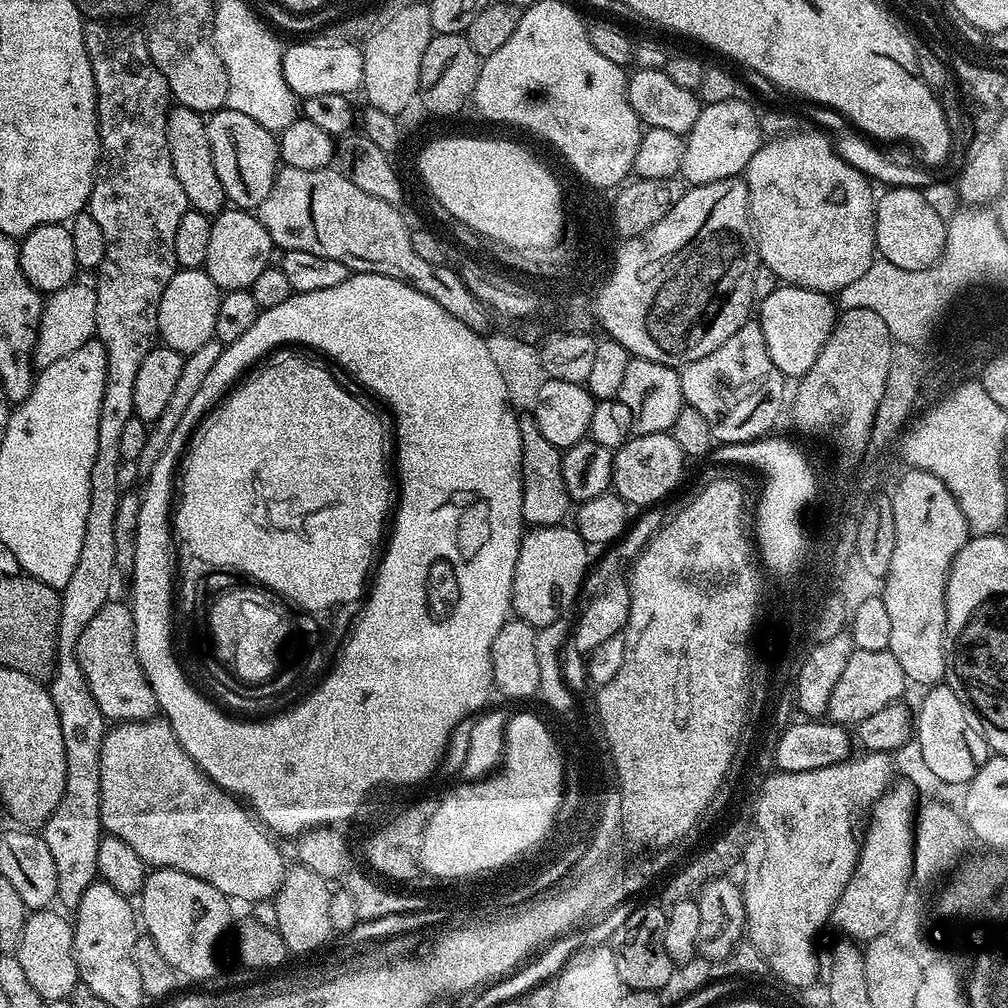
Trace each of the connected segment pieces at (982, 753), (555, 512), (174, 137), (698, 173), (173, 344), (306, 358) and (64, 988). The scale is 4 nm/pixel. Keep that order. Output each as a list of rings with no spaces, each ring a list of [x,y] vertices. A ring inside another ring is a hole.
[[[941,682],[929,687],[928,692],[920,700],[920,709],[914,712],[914,744],[920,747],[920,760],[928,767],[932,776],[937,776],[939,783],[944,786],[964,786],[978,774],[978,770],[987,762],[990,755],[988,743],[984,740],[979,728],[976,727],[968,707],[961,702],[958,694],[950,690],[947,683]]]
[[[524,414],[518,420],[520,426],[520,445],[522,462],[520,473],[522,480],[518,484],[518,512],[528,526],[545,528],[551,524],[564,524],[573,511],[574,502],[566,490],[566,481],[562,478],[562,452],[538,430],[538,422],[531,414]]]
[[[173,107],[168,114],[168,149],[170,162],[174,166],[174,178],[178,178],[179,184],[182,185],[189,205],[195,211],[204,212],[209,218],[215,217],[217,212],[224,211],[226,197],[222,190],[222,182],[218,178],[218,170],[214,170],[205,117],[189,108]]]
[[[743,98],[705,104],[698,114],[698,122],[686,133],[682,166],[679,175],[689,185],[709,184],[722,178],[739,176],[747,168],[750,158],[760,148],[762,133],[757,110],[751,108]]]
[[[180,268],[170,278],[158,306],[158,336],[163,347],[187,354],[206,346],[214,339],[214,321],[218,318],[218,302],[222,289],[203,268]]]
[[[285,346],[284,356],[276,356],[276,360],[272,360],[272,368],[264,368],[264,372],[260,372],[260,376],[252,376],[252,380],[248,380],[248,384],[244,384],[244,388],[240,388],[240,392],[236,392],[236,396],[232,396],[232,400],[224,400],[224,408],[220,408],[220,412],[216,412],[216,416],[212,416],[212,420],[208,420],[208,424],[204,424],[204,428],[200,428],[200,432],[196,432],[196,440],[192,440],[192,452],[188,452],[188,460],[180,460],[178,465],[178,475],[174,481],[174,491],[180,496],[180,512],[173,512],[178,516],[178,528],[180,534],[184,536],[184,540],[188,542],[188,546],[206,560],[212,560],[216,564],[232,564],[232,566],[240,566],[240,568],[222,568],[218,570],[216,582],[218,584],[234,584],[236,580],[242,582],[256,582],[258,586],[270,586],[272,590],[286,590],[288,596],[292,596],[294,600],[298,600],[302,606],[306,608],[328,608],[328,606],[336,606],[340,602],[346,600],[357,600],[360,594],[360,585],[364,580],[364,568],[368,568],[368,556],[372,556],[372,548],[376,548],[376,536],[380,536],[380,516],[384,516],[384,504],[389,504],[394,499],[394,480],[388,477],[388,464],[390,468],[390,460],[384,457],[384,451],[390,448],[390,424],[385,420],[372,420],[372,407],[377,404],[371,395],[364,394],[360,397],[358,393],[351,392],[354,388],[353,381],[347,375],[340,374],[336,377],[330,372],[331,367],[324,364],[320,366],[316,364],[318,359],[315,351],[309,350],[303,346]]]
[[[36,910],[29,915],[26,930],[22,930],[22,942],[14,955],[22,962],[22,970],[27,980],[34,985],[34,990],[42,994],[47,1002],[66,1000],[71,997],[74,986],[80,983],[78,966],[74,958],[74,924],[60,910]]]

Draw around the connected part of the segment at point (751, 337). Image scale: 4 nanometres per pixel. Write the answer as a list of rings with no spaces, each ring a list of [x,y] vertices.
[[[750,318],[738,334],[730,334],[714,354],[685,364],[679,373],[684,403],[706,418],[713,441],[733,444],[759,440],[775,429],[772,427],[780,416],[786,377],[770,362],[766,338],[755,319]]]

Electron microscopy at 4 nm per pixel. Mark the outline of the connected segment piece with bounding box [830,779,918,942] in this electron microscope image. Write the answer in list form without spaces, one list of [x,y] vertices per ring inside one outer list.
[[[897,779],[889,786],[872,805],[870,815],[867,817],[868,829],[865,832],[863,829],[862,832],[860,856],[856,859],[856,869],[850,882],[846,882],[846,890],[842,890],[840,901],[834,906],[830,917],[831,927],[836,927],[841,937],[852,942],[867,942],[879,936],[888,935],[894,918],[906,908],[904,899],[908,896],[908,883],[913,883],[914,880],[912,859],[916,849],[914,825],[918,820],[918,788],[908,780],[899,780]]]

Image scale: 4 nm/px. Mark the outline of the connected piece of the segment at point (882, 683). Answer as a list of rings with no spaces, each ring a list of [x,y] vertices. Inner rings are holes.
[[[856,648],[850,654],[850,662],[846,662],[846,667],[842,669],[842,675],[838,677],[834,694],[830,694],[827,719],[831,723],[845,726],[861,724],[863,720],[870,718],[870,714],[878,714],[878,710],[897,703],[904,687],[906,681],[902,666],[898,666],[898,658],[894,658],[892,652]]]

